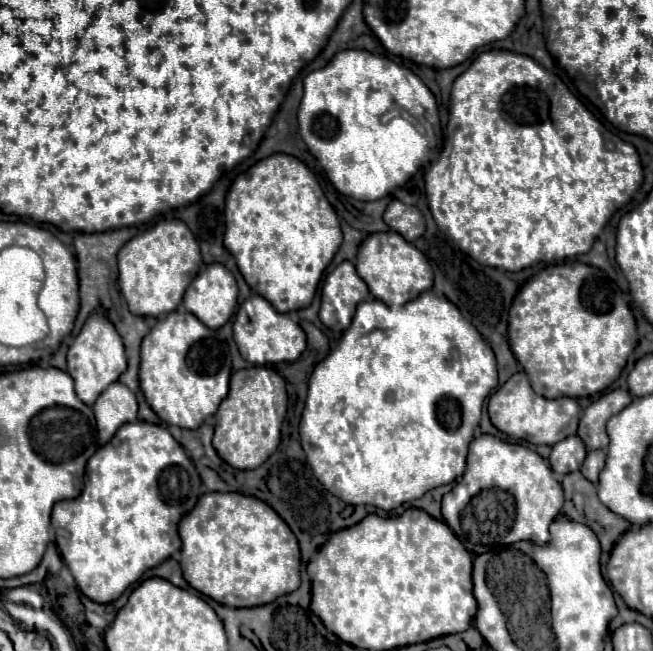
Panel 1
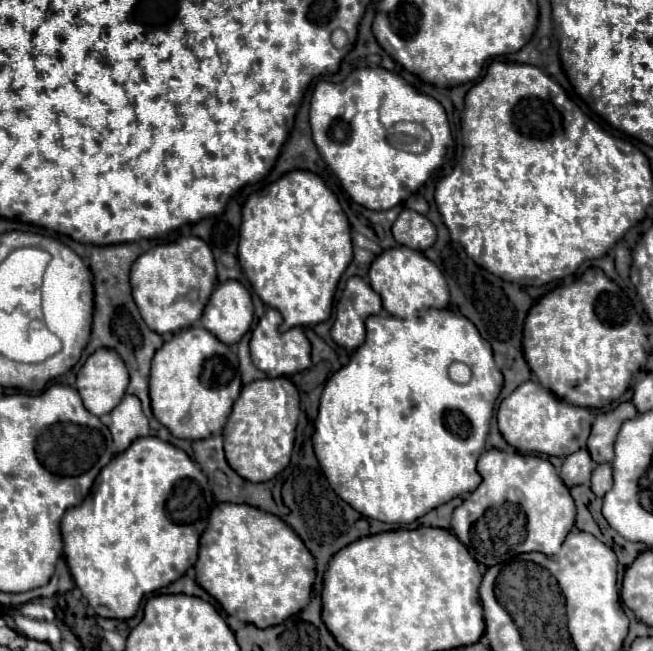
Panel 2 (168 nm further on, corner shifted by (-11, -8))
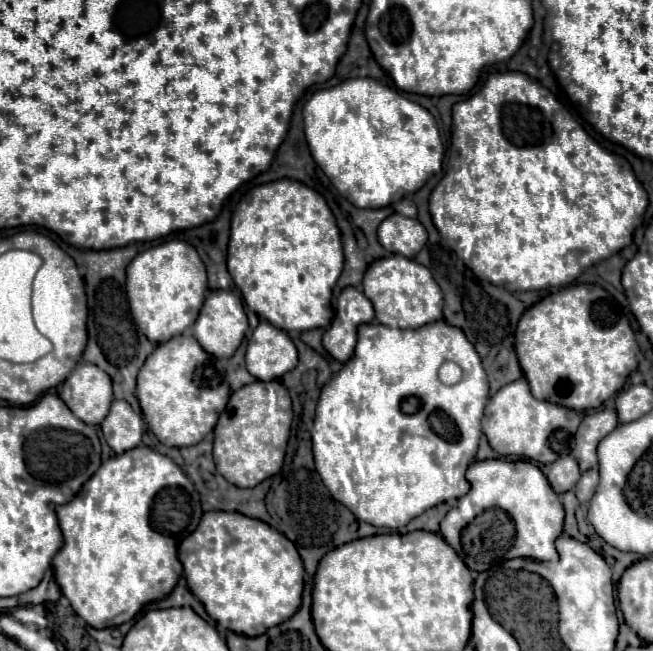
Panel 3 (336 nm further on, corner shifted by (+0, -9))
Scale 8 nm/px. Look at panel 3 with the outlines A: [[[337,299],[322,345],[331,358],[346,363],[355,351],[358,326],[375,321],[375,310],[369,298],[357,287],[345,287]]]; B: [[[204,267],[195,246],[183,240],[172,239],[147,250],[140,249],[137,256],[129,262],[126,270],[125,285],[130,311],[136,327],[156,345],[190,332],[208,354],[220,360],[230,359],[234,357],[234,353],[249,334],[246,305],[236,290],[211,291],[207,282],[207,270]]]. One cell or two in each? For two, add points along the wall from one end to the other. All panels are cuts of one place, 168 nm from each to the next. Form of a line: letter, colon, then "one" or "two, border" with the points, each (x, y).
A: one
B: two, border (209, 289), (196, 315), (196, 319), (190, 326), (190, 331)

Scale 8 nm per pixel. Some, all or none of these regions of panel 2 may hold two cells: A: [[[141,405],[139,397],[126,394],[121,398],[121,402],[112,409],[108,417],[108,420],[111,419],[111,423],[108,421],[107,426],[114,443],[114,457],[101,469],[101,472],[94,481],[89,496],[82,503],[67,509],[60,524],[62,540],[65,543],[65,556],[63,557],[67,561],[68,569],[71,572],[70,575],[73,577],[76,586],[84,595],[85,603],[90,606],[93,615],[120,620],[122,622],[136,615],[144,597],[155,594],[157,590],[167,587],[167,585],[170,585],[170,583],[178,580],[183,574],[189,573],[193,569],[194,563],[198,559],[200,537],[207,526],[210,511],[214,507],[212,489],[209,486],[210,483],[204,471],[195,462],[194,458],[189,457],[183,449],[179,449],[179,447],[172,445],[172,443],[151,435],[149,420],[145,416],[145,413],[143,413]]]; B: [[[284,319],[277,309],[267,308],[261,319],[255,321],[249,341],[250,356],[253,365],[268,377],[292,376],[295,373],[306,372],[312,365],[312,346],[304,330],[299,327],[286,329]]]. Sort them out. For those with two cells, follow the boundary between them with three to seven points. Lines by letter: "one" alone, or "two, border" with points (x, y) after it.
A: two, border (150, 435), (138, 436), (123, 450), (115, 453)
B: one

